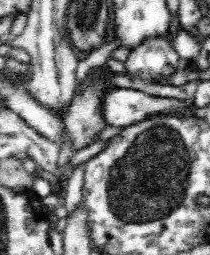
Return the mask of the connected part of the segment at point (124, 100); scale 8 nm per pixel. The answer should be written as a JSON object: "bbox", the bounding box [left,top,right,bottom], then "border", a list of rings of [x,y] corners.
{"bbox":[101,83,186,126],"border":[[[119,83],[115,88],[107,88],[101,96],[101,115],[105,124],[129,126],[158,113],[175,113],[186,104],[181,99],[152,97],[140,90],[125,88]]]}

